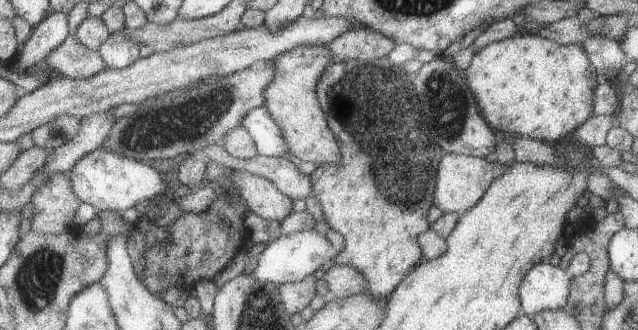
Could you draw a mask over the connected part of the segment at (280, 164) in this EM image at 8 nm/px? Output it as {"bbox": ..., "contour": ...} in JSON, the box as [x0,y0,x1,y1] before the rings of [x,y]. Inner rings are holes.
{"bbox":[201,145,313,199],"contour":[[[216,145],[201,150],[208,159],[229,169],[266,177],[266,180],[272,182],[289,199],[304,199],[313,194],[311,178],[300,173],[296,166],[284,157],[265,157],[257,154],[251,159],[237,159]]]}

